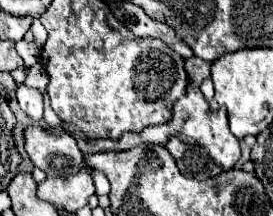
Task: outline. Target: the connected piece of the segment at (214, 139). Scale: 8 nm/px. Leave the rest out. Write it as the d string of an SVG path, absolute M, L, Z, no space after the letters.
M188 79L188 87L186 87L186 93L176 101L176 107L172 107L172 119L168 123L162 123L154 129L144 129L140 131L138 137L134 137L132 133L128 135L122 135L120 139L111 140L111 139L98 139L98 140L86 140L81 138L81 136L68 129L66 124L54 113L50 105L50 97L48 92L43 94L44 96L44 120L50 128L62 128L68 131L77 141L78 146L80 147L83 154L90 154L92 151L108 151L108 149L114 149L114 151L130 151L132 147L138 147L142 143L160 143L160 145L166 145L168 137L176 135L180 141L184 143L194 143L194 145L200 145L204 149L208 149L210 157L220 165L224 167L224 171L232 169L234 163L238 161L240 157L240 145L238 145L238 139L230 133L228 129L228 117L226 117L226 111L210 111L210 105L208 101L204 99L202 91L192 85L192 79Z

